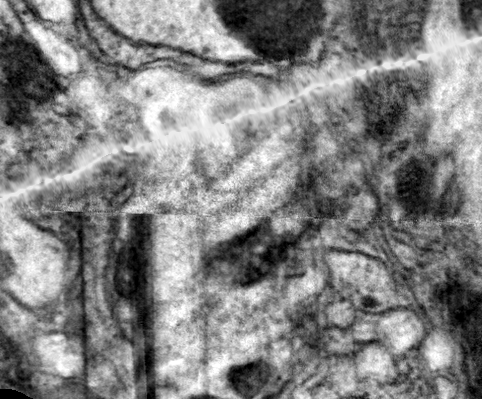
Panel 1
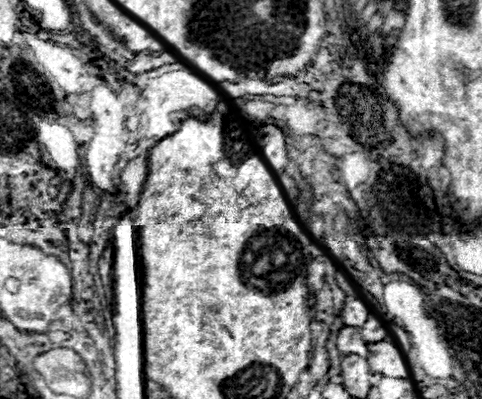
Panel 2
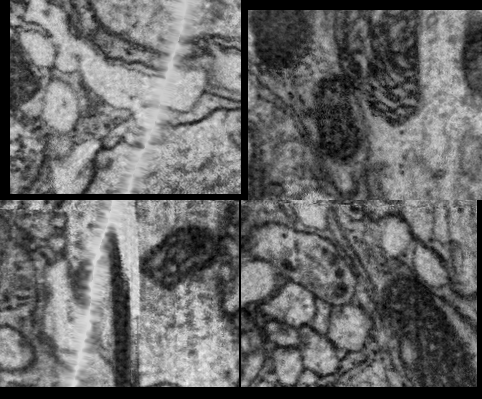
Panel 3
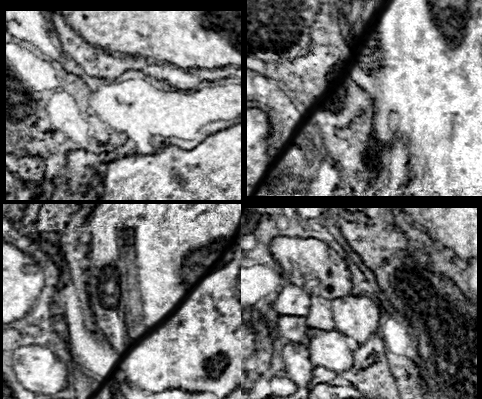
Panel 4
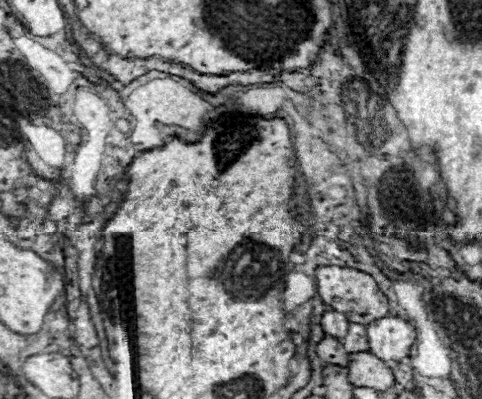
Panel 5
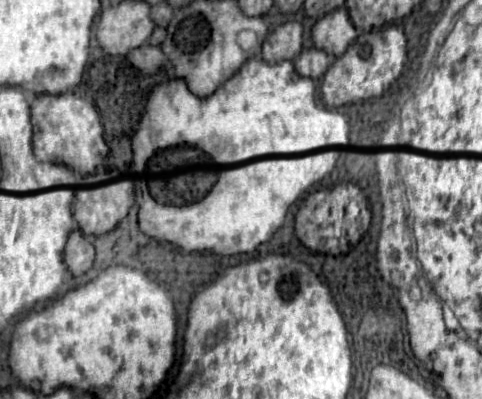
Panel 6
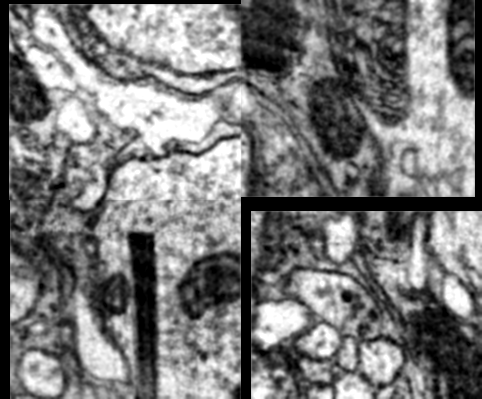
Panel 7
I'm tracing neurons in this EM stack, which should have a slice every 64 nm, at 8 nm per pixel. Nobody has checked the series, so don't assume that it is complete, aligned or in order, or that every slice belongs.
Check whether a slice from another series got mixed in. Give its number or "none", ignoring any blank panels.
6

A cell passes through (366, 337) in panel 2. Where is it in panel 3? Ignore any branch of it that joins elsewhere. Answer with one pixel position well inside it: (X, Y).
(321, 321)

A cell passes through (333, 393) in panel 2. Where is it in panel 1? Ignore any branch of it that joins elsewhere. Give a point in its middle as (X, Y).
(324, 397)

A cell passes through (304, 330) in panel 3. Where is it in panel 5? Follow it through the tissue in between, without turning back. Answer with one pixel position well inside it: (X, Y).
(365, 371)

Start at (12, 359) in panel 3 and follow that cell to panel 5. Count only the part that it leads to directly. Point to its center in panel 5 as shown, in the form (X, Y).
(52, 373)

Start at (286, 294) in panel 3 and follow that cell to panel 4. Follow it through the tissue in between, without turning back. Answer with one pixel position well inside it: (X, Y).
(292, 301)

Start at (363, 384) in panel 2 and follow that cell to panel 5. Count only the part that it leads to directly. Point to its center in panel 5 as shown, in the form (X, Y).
(339, 392)

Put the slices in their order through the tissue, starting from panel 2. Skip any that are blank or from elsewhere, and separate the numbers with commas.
2, 5, 1, 4, 7, 3

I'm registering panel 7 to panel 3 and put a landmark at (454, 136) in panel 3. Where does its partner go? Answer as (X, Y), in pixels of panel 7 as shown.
(444, 136)

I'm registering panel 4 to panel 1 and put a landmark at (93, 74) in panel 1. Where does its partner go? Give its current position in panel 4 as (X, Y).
(72, 88)

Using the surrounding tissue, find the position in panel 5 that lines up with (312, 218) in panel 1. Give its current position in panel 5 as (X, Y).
(294, 232)

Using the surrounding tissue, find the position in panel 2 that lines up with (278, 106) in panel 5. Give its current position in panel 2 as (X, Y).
(267, 115)

